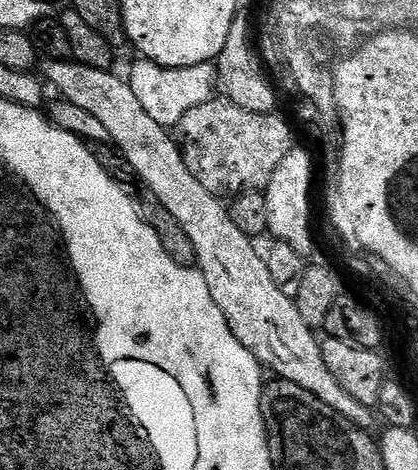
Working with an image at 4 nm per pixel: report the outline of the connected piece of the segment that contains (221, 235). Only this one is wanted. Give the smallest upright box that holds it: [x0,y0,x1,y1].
[44,60,375,428]

